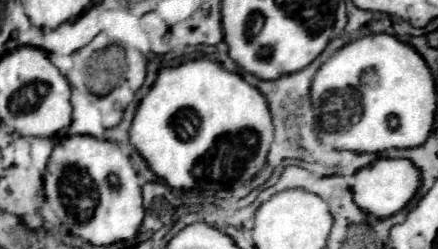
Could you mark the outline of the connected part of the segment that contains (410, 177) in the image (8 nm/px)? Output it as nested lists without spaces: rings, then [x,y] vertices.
[[[378,159],[370,167],[364,167],[354,175],[352,193],[354,193],[354,203],[362,211],[366,211],[374,217],[390,217],[390,215],[398,213],[416,195],[418,187],[420,187],[420,171],[414,167],[412,161]]]

